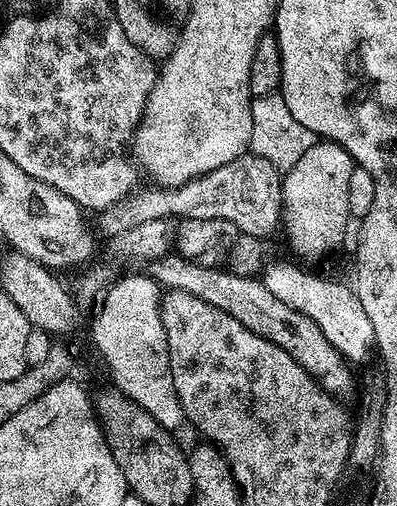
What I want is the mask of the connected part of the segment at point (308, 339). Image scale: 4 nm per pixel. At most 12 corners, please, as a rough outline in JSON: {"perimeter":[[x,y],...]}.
{"perimeter":[[179,252],[147,276],[234,316],[290,352],[325,390],[352,374],[313,320],[259,277]]}

